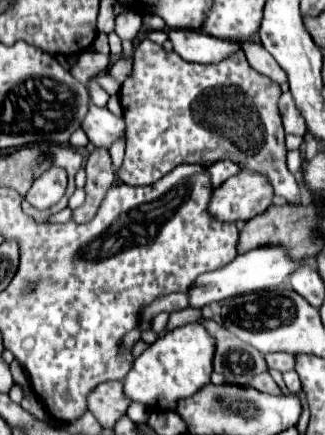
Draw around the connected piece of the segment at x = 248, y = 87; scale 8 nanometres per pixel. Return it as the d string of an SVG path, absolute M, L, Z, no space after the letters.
M143 39L137 47L135 47L135 67L133 67L133 75L123 83L121 91L119 91L119 101L121 101L121 107L123 107L123 119L127 123L127 149L125 149L125 161L121 165L121 169L117 171L119 179L127 185L151 185L155 183L157 179L165 177L171 169L175 169L177 165L181 163L201 163L205 167L213 165L215 161L219 159L231 159L235 161L241 169L251 169L251 171L257 171L257 173L263 173L265 177L269 177L273 189L275 189L275 197L277 199L283 199L287 203L293 203L293 205L301 205L303 201L303 195L301 195L301 187L299 187L299 181L297 177L287 169L287 163L285 163L285 133L283 133L283 125L281 125L281 117L279 117L279 107L277 107L277 101L281 97L281 87L277 81L271 81L269 77L257 73L247 57L245 57L245 51L239 49L235 53L231 53L229 57L225 57L223 61L219 63L209 63L209 65L201 65L201 63L189 63L189 61L183 61L175 51L165 51L161 45L153 43L151 39Z

